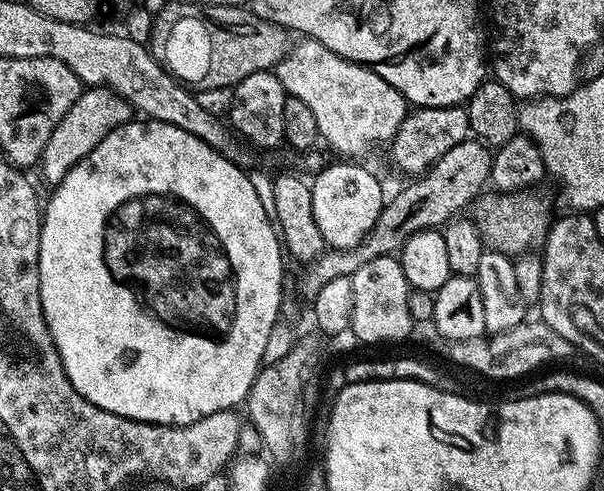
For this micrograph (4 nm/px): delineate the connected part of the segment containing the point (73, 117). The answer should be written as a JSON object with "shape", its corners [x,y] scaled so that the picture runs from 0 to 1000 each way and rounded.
{"shape":[[[144,175],[131,202],[101,228],[103,244],[88,253],[86,279],[79,279],[79,295],[73,295],[66,326],[70,356],[83,377],[106,369],[113,344],[146,320],[151,299],[159,297],[172,275],[204,248],[202,218],[205,204],[190,185],[180,185],[175,177]]]}

